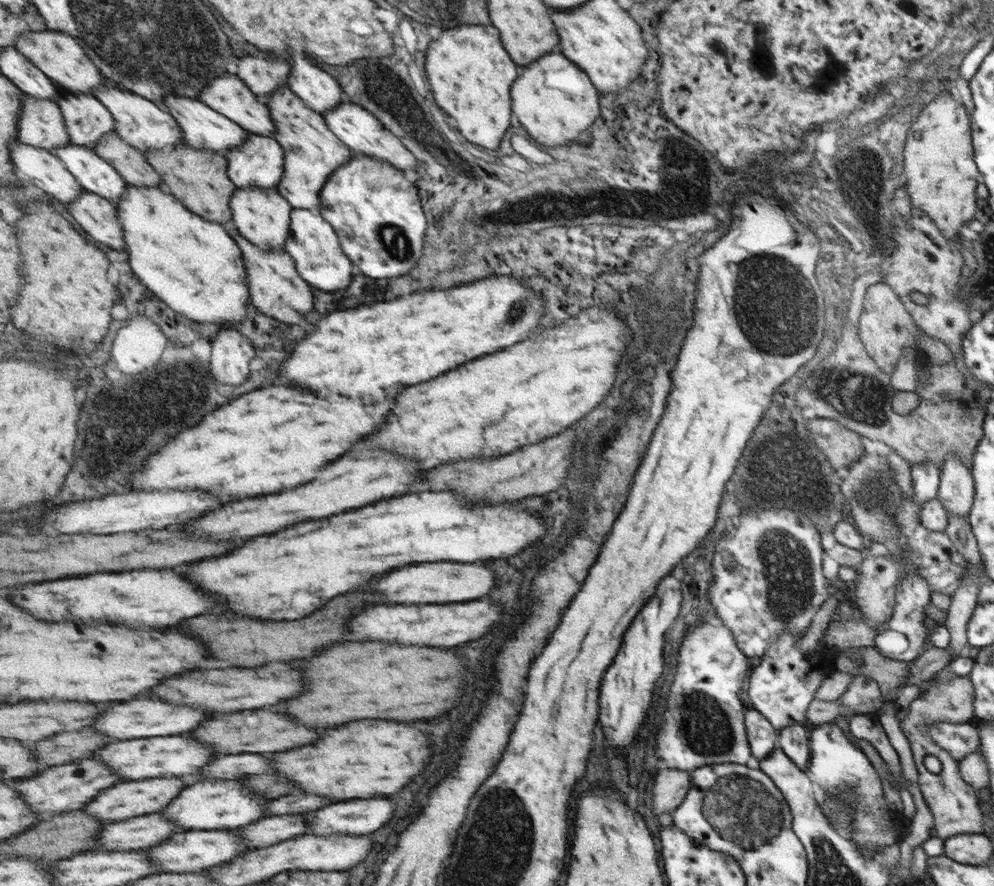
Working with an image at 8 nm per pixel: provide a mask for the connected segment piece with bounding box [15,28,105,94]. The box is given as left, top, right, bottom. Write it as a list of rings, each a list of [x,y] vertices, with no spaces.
[[[49,28],[44,31],[27,31],[21,34],[15,47],[21,51],[33,64],[36,64],[45,74],[49,75],[63,90],[75,93],[93,94],[104,84],[97,65],[85,54],[83,46],[73,35],[54,31]]]

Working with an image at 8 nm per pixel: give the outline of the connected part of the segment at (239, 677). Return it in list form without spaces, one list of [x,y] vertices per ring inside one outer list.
[[[263,666],[257,670],[233,668],[233,670],[195,670],[189,674],[181,674],[179,678],[169,678],[169,682],[161,682],[157,690],[151,694],[165,698],[173,704],[197,706],[197,710],[205,710],[209,714],[215,712],[237,712],[237,710],[255,710],[267,704],[279,704],[281,700],[299,696],[305,684],[301,680],[299,670],[285,670],[285,666]]]

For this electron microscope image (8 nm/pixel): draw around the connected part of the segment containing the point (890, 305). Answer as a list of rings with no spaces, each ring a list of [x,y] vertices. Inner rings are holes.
[[[880,282],[866,287],[858,319],[858,339],[877,367],[891,374],[903,350],[917,348],[916,339],[921,333],[888,285]]]

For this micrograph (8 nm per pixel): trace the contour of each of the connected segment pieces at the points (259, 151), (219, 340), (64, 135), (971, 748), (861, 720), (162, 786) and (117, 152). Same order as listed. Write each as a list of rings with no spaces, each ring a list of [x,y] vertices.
[[[252,133],[245,145],[240,149],[233,149],[225,154],[228,160],[228,175],[238,189],[257,190],[264,189],[272,193],[279,193],[280,182],[285,174],[285,151],[284,146],[272,136],[263,136]]]
[[[223,326],[218,328],[212,345],[209,358],[212,375],[221,384],[243,384],[251,374],[249,364],[257,356],[253,342],[241,334],[236,326]]]
[[[24,93],[18,139],[48,151],[72,142],[61,107],[55,101],[35,98],[29,93]]]
[[[937,722],[928,726],[927,733],[937,746],[944,748],[956,760],[966,754],[978,752],[978,736],[975,726],[965,724],[947,724]]]
[[[855,715],[848,718],[848,724],[849,732],[853,737],[859,741],[869,742],[886,763],[888,770],[897,775],[901,774],[897,753],[888,741],[875,715]]]
[[[151,778],[145,782],[123,782],[123,784],[113,786],[113,790],[105,790],[105,794],[101,794],[101,798],[97,798],[97,802],[91,802],[83,810],[87,814],[93,814],[95,818],[109,820],[109,822],[127,820],[127,818],[151,814],[151,812],[165,808],[173,798],[179,796],[179,792],[183,788],[185,788],[185,782],[181,778],[155,778],[155,780]]]
[[[117,132],[109,133],[103,138],[95,146],[95,151],[124,175],[128,185],[150,187],[151,184],[151,186],[161,186],[165,192],[170,191],[167,184],[165,186],[161,184],[162,176],[148,162],[147,154],[122,139]]]

